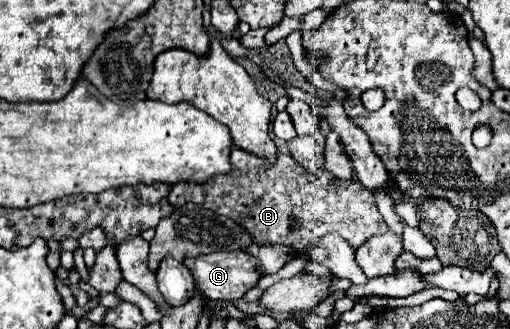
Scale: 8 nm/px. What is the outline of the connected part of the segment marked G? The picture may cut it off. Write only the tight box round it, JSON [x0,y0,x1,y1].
[185,251,263,301]

